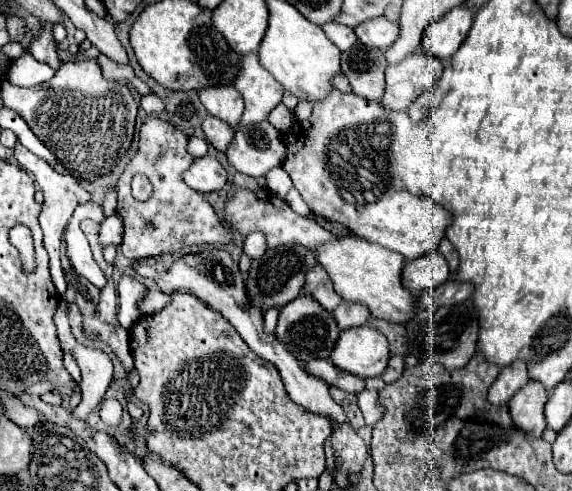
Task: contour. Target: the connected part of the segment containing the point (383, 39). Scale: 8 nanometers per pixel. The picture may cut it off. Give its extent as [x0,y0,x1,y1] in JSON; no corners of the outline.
[355,17,399,51]

